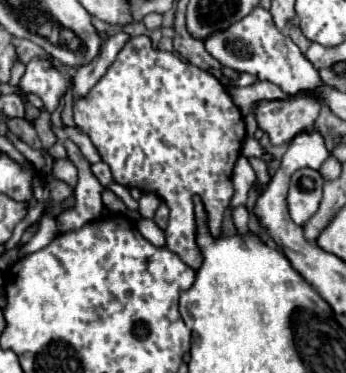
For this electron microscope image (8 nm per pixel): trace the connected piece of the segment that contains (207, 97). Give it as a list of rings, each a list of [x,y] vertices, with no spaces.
[[[136,36],[126,42],[114,64],[88,92],[88,96],[76,100],[74,122],[90,136],[102,162],[110,166],[118,184],[138,188],[142,194],[152,192],[168,204],[170,222],[166,228],[166,248],[176,252],[190,268],[198,270],[202,266],[202,252],[196,244],[198,224],[194,220],[194,196],[200,196],[206,208],[210,234],[220,236],[224,212],[234,194],[232,170],[246,138],[244,118],[224,84],[210,72],[188,64],[174,52],[152,48],[148,36]]]

